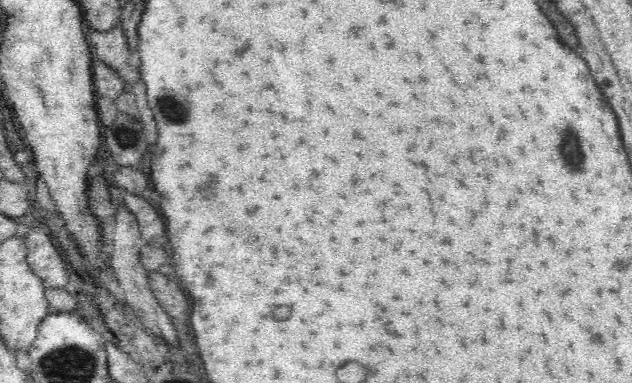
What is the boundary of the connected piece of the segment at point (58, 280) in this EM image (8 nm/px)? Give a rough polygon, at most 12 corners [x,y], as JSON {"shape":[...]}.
{"shape":[[22,230],[26,261],[45,287],[65,287],[62,259],[41,230]]}

